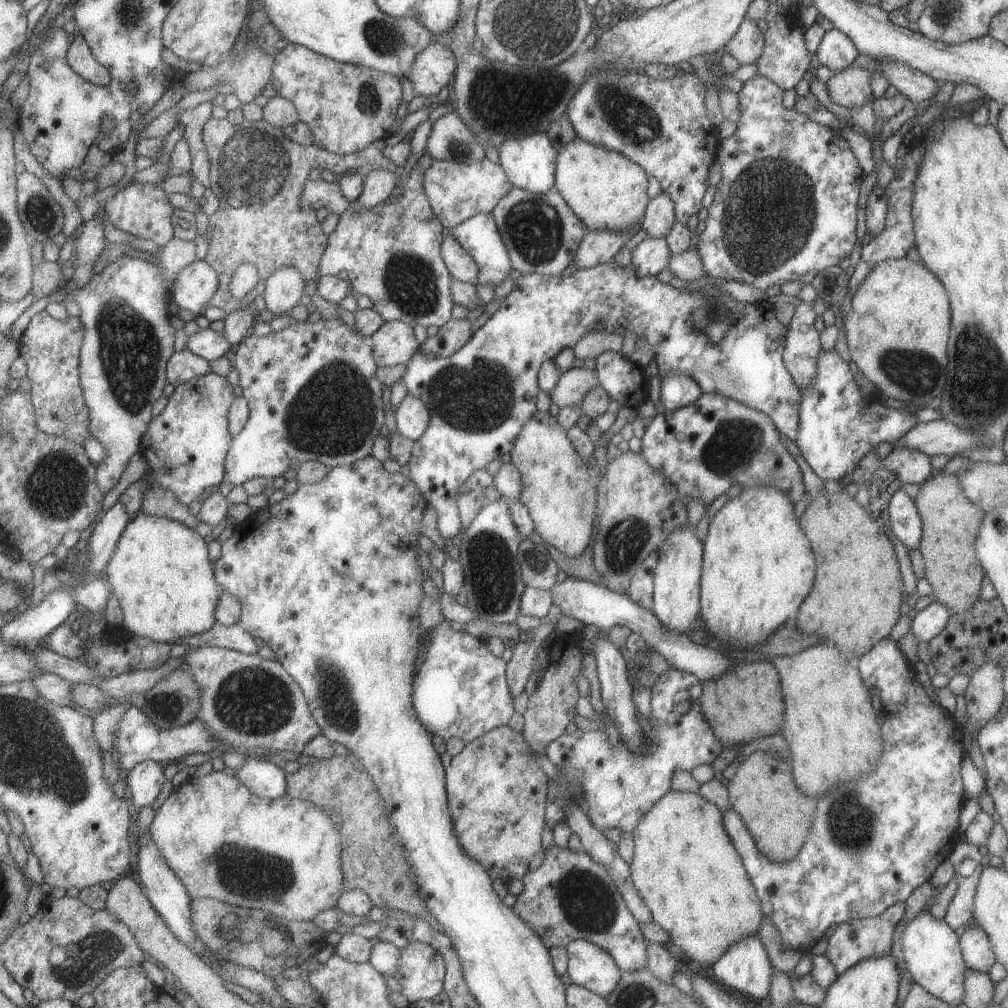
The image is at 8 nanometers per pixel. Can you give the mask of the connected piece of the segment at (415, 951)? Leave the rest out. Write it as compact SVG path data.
M411 941L400 952L399 966L393 976L401 986L400 994L410 1003L429 1000L442 991L446 965L429 945Z

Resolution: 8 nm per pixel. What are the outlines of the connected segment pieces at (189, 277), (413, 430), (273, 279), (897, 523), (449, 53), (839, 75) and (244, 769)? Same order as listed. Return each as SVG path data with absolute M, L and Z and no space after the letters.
M197 259L179 272L171 296L180 308L197 316L207 308L219 285L219 273L205 259Z
M407 393L395 408L396 431L409 440L417 440L429 424L428 408L418 396Z
M281 267L266 282L266 291L263 295L267 309L275 316L287 314L289 310L301 304L305 286L307 286L307 280L299 269Z
M901 488L896 490L888 502L890 529L908 550L917 549L922 533L922 522L914 499Z
M437 41L429 43L412 61L412 67L406 76L418 95L433 98L443 86L449 84L449 78L456 69L453 51Z
M847 67L833 72L825 83L828 97L835 104L848 109L856 109L866 102L873 102L869 78L871 72L861 68Z
M245 755L244 765L235 773L251 792L266 799L275 800L287 794L286 772L277 763L263 756Z

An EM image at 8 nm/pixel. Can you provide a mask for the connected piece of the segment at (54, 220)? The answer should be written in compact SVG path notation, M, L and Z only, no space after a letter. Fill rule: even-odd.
M26 170L18 176L18 209L32 242L44 244L65 226L63 206L51 196L43 180Z

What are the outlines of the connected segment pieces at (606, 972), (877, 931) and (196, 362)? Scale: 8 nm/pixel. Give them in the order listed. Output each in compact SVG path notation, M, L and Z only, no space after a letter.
M581 939L572 940L564 947L569 980L606 998L619 982L621 971L608 952Z
M905 901L892 904L877 916L853 919L844 923L839 923L828 936L828 943L824 950L824 955L833 965L837 976L843 974L849 967L852 967L865 957L882 957L883 955L889 955L892 943L891 940L893 940L893 932L895 932L895 924L901 920L904 910Z
M190 350L175 351L168 364L168 382L175 388L198 376L211 372L211 364L206 358Z

